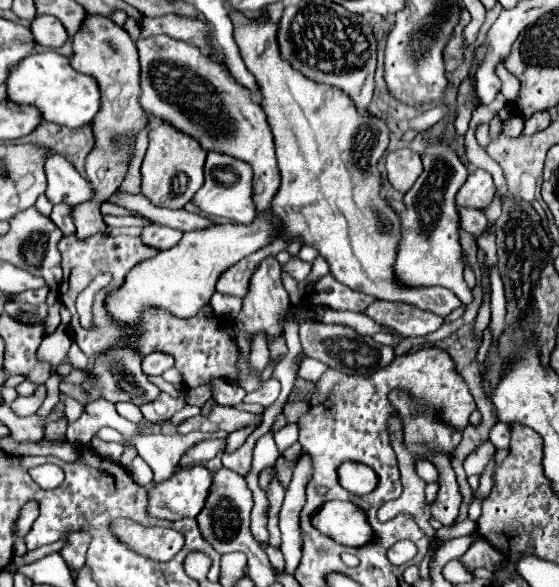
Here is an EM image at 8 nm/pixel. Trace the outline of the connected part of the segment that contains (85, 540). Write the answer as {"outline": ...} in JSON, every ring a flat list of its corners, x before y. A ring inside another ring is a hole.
{"outline":[[73,532,69,536,67,546,61,552,61,556,65,558,65,562,67,562,69,568,75,568,75,570,83,568,89,542,91,542,91,534,89,532]]}

